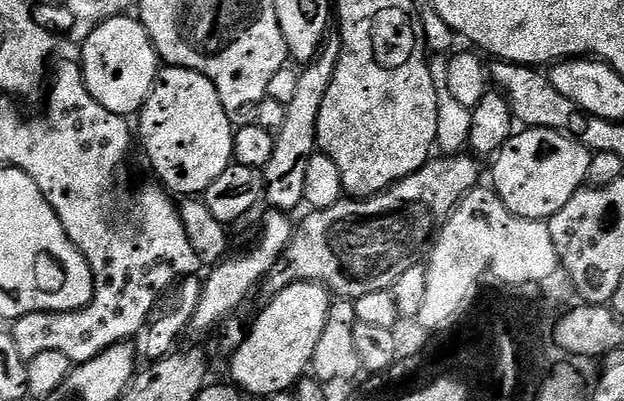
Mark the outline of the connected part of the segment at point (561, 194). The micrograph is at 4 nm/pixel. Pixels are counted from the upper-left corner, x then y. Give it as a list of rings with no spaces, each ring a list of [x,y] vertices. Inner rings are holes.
[[[530,127],[520,129],[513,134],[510,141],[494,157],[496,163],[492,167],[492,183],[496,195],[514,213],[523,219],[539,219],[547,221],[574,197],[574,193],[581,190],[588,183],[588,170],[593,152],[587,151],[579,141],[573,139],[570,135],[563,135],[560,131],[551,131],[550,129],[538,129]]]

